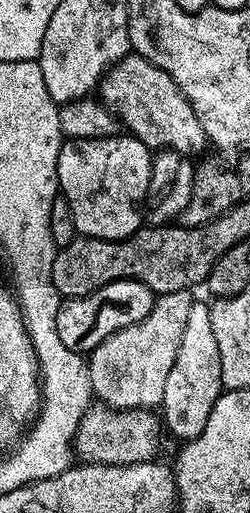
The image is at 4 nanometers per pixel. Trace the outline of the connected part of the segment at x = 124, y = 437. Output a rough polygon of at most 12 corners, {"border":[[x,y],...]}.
{"border":[[92,405],[74,438],[85,463],[129,467],[160,451],[152,409]]}

